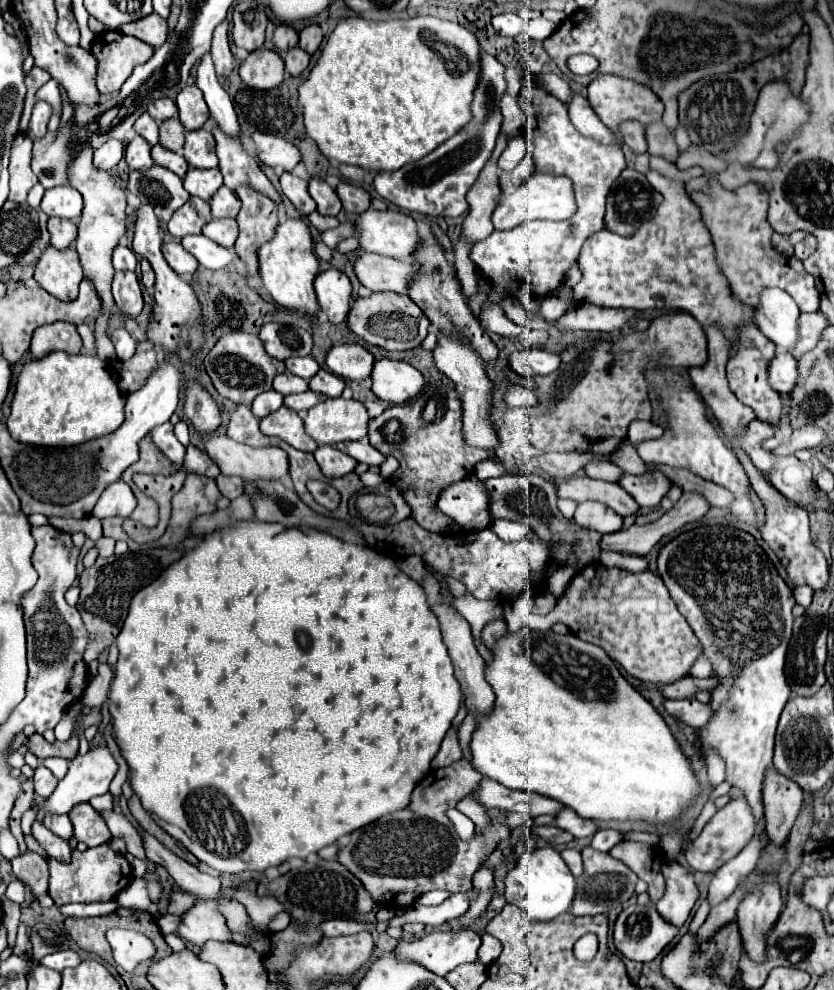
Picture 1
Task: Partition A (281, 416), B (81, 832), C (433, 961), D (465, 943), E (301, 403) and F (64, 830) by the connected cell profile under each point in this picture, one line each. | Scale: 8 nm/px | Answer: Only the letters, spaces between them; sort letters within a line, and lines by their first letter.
A
B
C D
E
F

